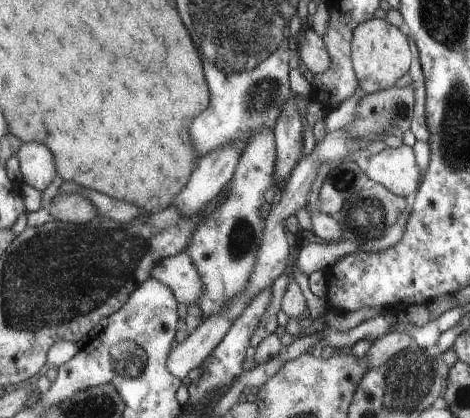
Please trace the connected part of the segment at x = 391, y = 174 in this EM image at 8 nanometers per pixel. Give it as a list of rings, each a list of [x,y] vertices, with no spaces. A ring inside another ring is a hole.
[[[403,144],[398,148],[385,148],[368,160],[365,175],[370,182],[384,185],[402,198],[419,189],[422,171],[414,159],[412,147]]]

